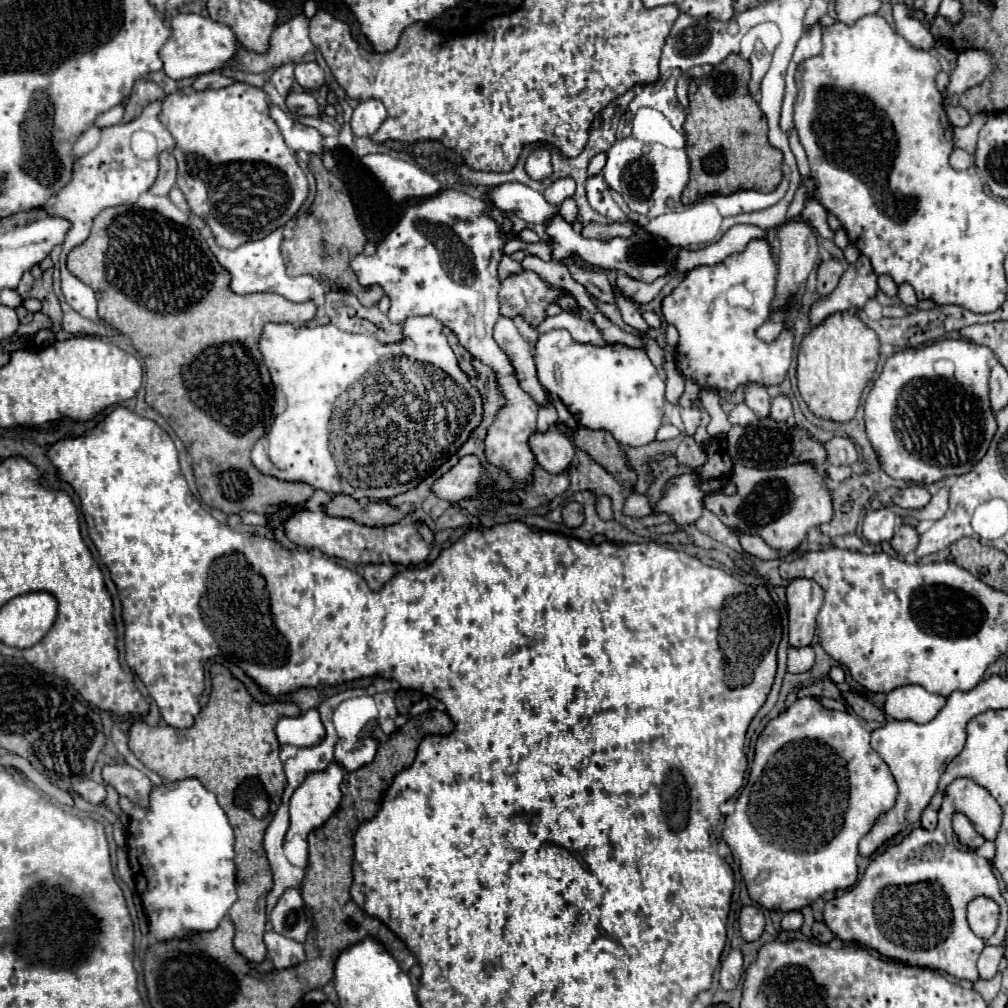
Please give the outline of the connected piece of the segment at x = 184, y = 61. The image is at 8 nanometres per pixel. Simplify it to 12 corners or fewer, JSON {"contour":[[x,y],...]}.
{"contour":[[202,15],[170,19],[158,55],[176,81],[216,71],[240,49]]}

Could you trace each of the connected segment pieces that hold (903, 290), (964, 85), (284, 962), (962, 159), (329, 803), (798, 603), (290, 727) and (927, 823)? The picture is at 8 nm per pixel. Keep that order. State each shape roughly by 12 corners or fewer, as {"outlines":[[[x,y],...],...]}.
{"outlines":[[[910,285],[898,287],[898,297],[908,307],[916,307],[918,297]],[[962,51],[950,75],[950,95],[982,83],[994,61],[986,51]],[[268,931],[264,943],[276,969],[304,961],[304,947]],[[954,149],[950,165],[954,169],[968,169],[974,165],[974,157]],[[344,769],[312,773],[290,799],[290,829],[306,839],[340,805]],[[812,579],[786,587],[790,645],[806,647],[824,603]],[[316,709],[282,717],[280,745],[314,747],[326,737]],[[932,807],[922,813],[922,829],[932,831],[938,813]]]}

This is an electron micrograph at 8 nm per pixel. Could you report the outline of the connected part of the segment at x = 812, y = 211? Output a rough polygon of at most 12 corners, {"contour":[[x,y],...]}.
{"contour":[[808,197],[802,211],[806,219],[824,239],[832,239],[826,209]]}

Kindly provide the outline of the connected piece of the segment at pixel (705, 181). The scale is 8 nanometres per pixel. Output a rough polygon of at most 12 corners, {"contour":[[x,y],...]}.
{"contour":[[728,55],[692,79],[682,203],[770,193],[782,153]]}

